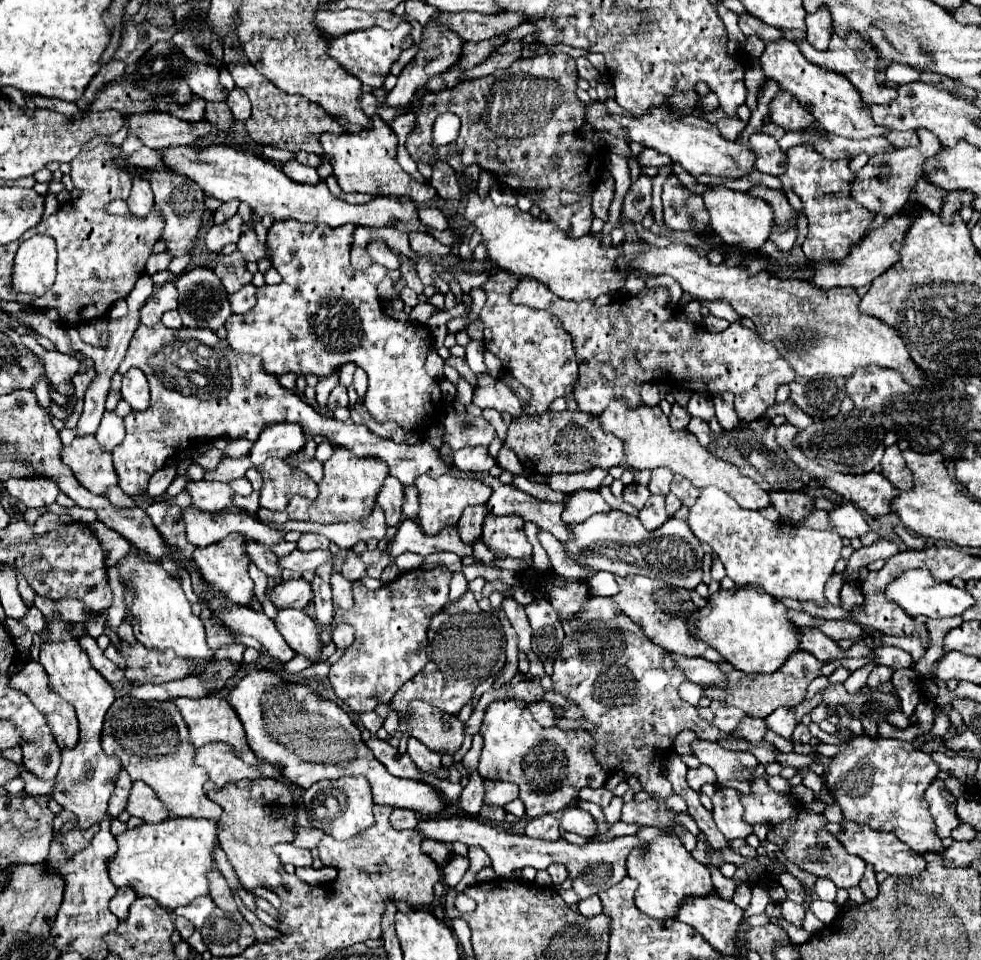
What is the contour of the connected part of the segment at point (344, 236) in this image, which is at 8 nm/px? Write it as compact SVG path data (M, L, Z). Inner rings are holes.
M274 221L272 227L268 229L268 239L266 239L266 247L270 249L270 261L272 261L272 267L282 275L282 283L274 285L274 287L258 287L256 289L256 305L254 309L250 309L246 315L232 315L228 321L226 321L226 329L228 329L228 343L234 351L238 353L254 353L254 355L260 355L262 357L262 367L266 369L266 373L272 373L272 375L282 375L282 373L296 373L296 375L306 375L306 373L314 373L318 377L324 377L324 375L330 375L334 373L334 367L340 367L340 365L346 365L346 363L356 363L358 367L362 367L366 373L368 373L368 391L366 391L366 397L364 397L364 405L370 403L370 415L378 421L378 423L388 423L388 421L396 421L402 429L408 429L408 431L414 431L418 427L424 425L424 413L438 413L438 411L444 411L444 399L442 399L442 391L440 391L440 385L436 379L432 379L426 369L424 369L424 363L426 363L426 355L432 347L432 339L430 339L430 333L426 331L428 327L424 325L414 325L414 323L402 323L402 321L396 321L396 319L390 319L386 317L384 309L382 309L382 301L380 301L380 295L378 295L378 283L388 275L388 269L368 269L366 273L354 273L352 267L350 267L350 247L352 247L352 239L354 239L354 231L356 231L358 225L342 225L342 227L328 227L328 225L304 225L304 223L298 223L298 221Z

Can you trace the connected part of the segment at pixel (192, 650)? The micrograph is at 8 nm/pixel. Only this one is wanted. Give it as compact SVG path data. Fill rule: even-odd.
M138 557L122 559L118 563L122 581L134 585L136 597L132 603L134 635L146 649L166 651L172 649L182 659L210 659L212 649L206 643L206 627L198 615L192 613L192 603L186 599L180 581L174 573L168 573L160 563L148 563Z

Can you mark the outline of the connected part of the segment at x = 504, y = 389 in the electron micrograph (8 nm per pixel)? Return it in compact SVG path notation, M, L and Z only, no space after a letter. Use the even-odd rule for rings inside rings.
M496 381L494 385L488 385L488 387L476 387L472 403L478 405L480 409L492 407L492 409L496 409L500 413L506 411L514 419L518 419L518 415L522 415L522 407L520 407L518 397L502 381Z

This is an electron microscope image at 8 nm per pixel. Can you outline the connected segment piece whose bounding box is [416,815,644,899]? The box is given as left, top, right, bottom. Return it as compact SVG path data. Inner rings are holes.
M450 815L450 817L434 817L420 821L416 827L426 839L436 839L444 843L454 843L460 841L464 845L478 845L482 847L490 859L492 859L492 869L498 877L508 879L514 869L522 867L534 867L536 871L548 869L552 863L562 863L568 869L568 877L572 879L572 889L576 891L578 899L588 897L588 887L612 887L618 881L626 877L626 857L634 847L640 847L640 843L634 837L616 837L612 841L590 841L584 847L576 847L568 843L564 837L556 841L544 841L544 839L530 839L526 835L512 835L504 831L502 827L494 825L484 825L476 819L468 819L468 815Z

